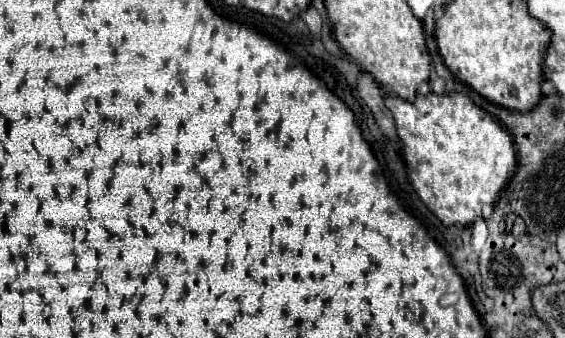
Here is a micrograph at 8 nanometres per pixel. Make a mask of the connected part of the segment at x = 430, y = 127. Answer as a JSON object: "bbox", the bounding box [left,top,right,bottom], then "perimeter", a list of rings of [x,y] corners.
{"bbox":[385,93,517,227],"perimeter":[[[429,93],[417,97],[415,103],[403,101],[397,95],[385,99],[387,109],[395,117],[397,133],[405,145],[409,181],[419,199],[443,225],[469,227],[469,223],[483,217],[485,205],[489,213],[515,173],[517,151],[513,137],[495,117],[477,107],[463,93]]]}

